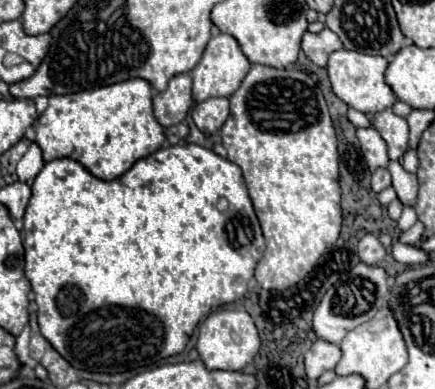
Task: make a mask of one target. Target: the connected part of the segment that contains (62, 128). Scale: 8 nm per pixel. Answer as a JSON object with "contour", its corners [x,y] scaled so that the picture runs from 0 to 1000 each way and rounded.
{"contour":[[[294,203],[267,219],[207,229],[207,234],[189,234],[170,244],[120,244],[106,285],[78,316],[78,332],[83,332],[78,368],[97,383],[97,409],[106,419],[120,409],[156,404],[189,419],[225,460],[239,460],[239,465],[271,460],[317,409],[340,404],[382,362],[377,332],[354,306],[345,249],[349,249],[349,224],[331,203]]]}

